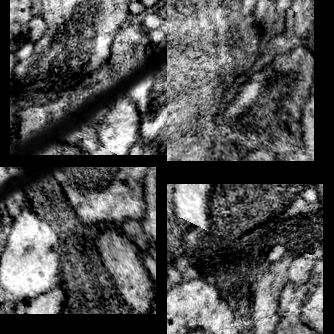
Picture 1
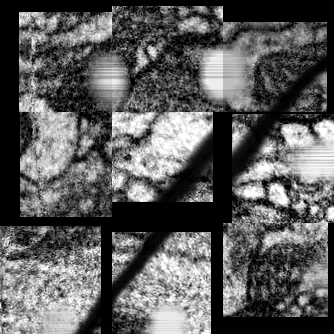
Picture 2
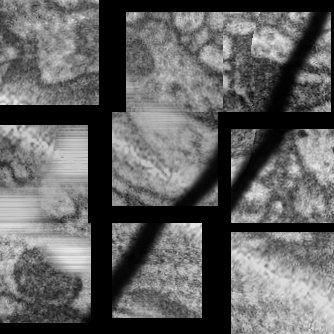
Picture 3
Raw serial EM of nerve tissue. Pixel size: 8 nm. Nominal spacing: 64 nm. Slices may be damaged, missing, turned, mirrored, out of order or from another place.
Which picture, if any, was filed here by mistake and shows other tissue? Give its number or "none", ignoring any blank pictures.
none

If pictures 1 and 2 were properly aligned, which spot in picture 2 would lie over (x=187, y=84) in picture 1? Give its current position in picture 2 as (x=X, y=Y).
(x=61, y=284)

